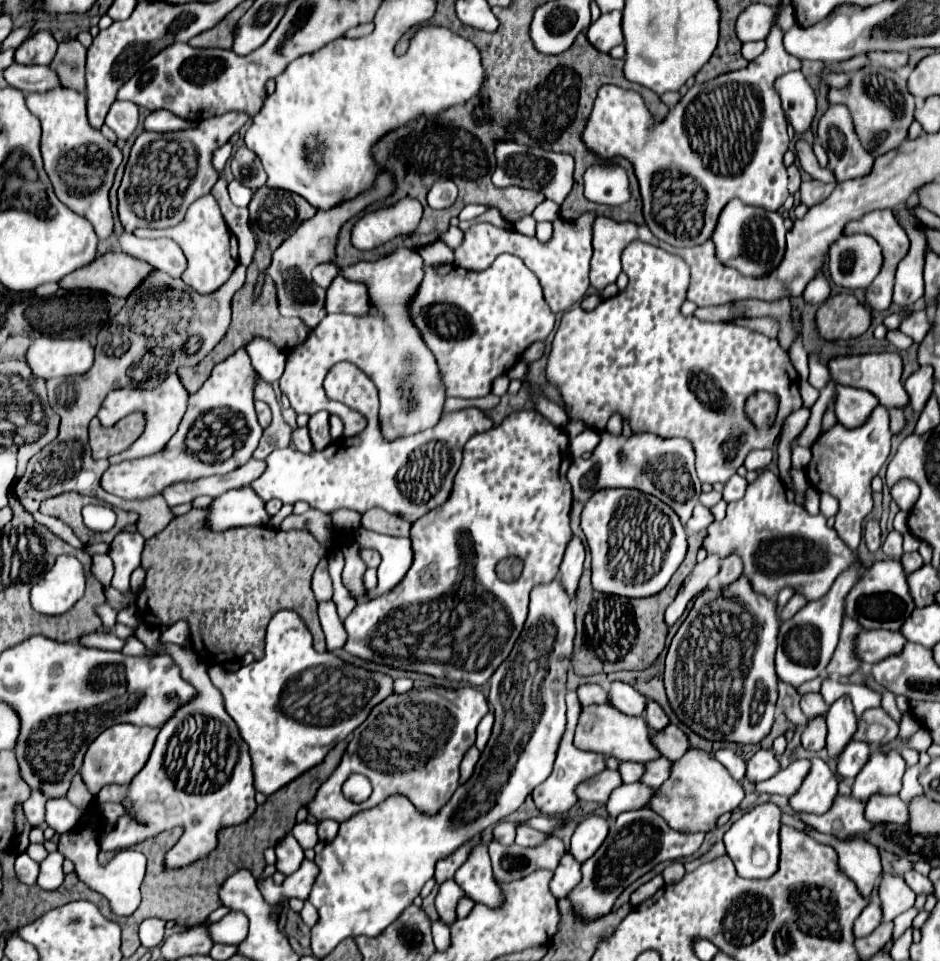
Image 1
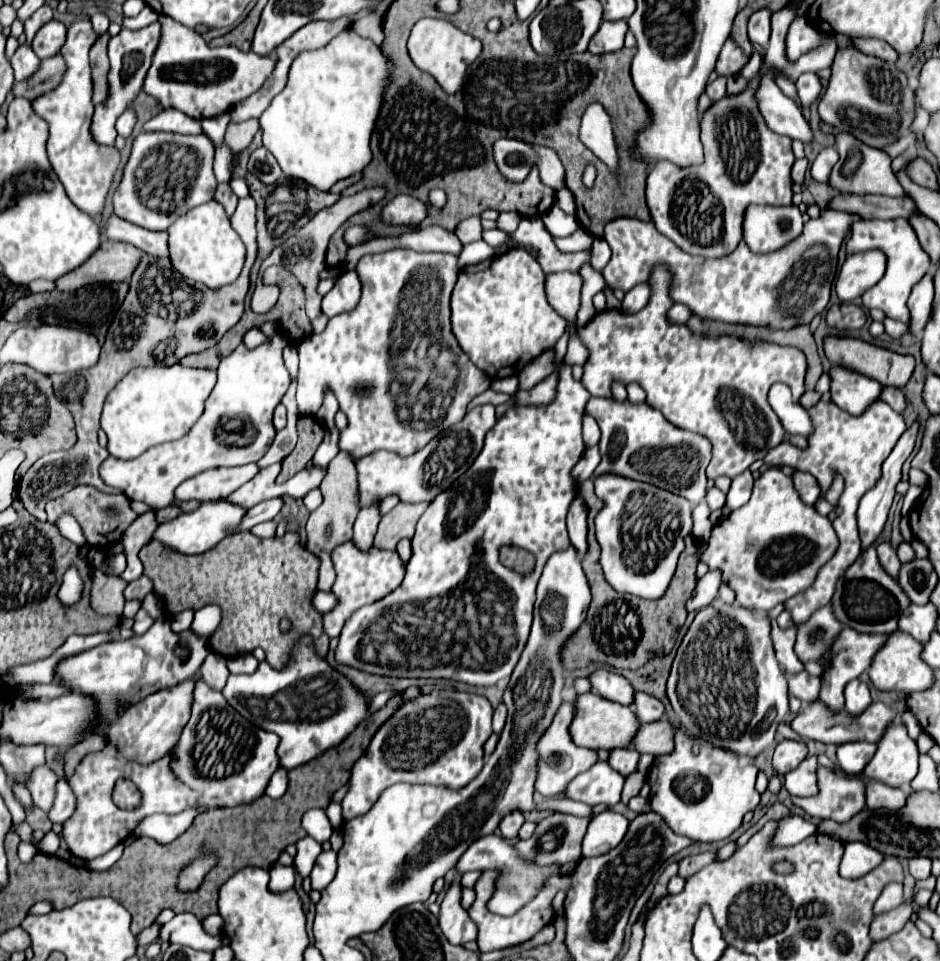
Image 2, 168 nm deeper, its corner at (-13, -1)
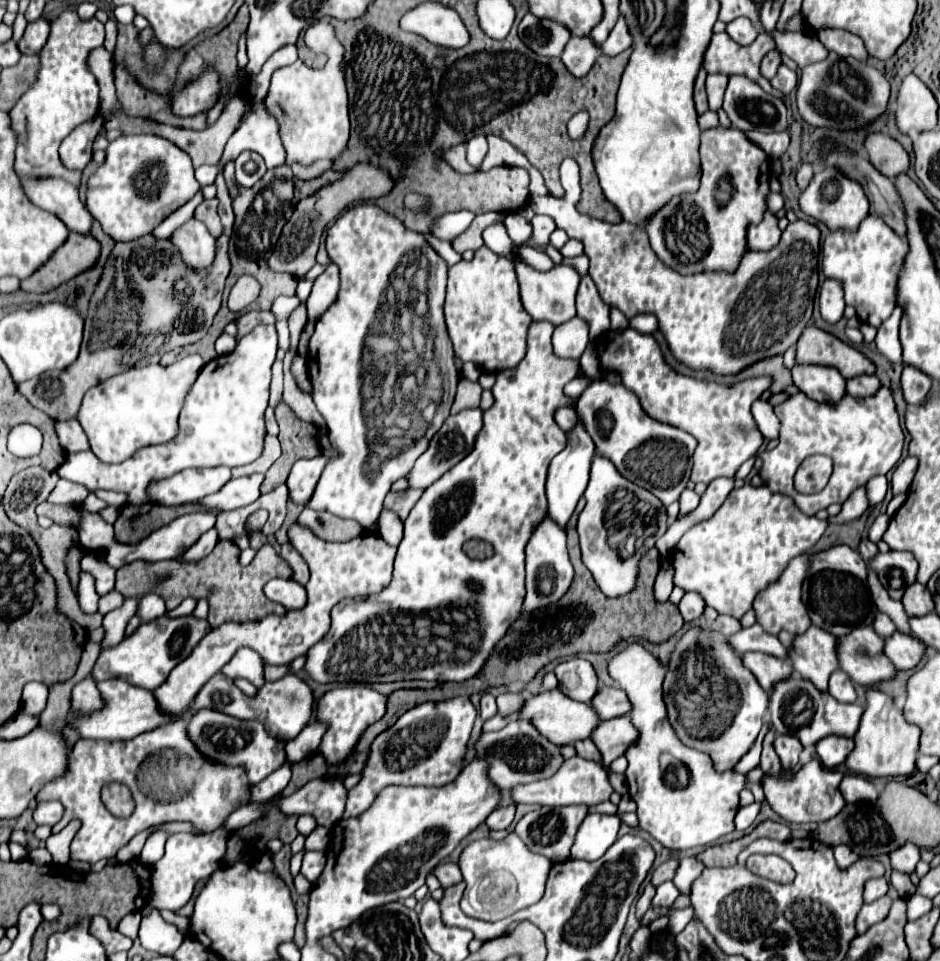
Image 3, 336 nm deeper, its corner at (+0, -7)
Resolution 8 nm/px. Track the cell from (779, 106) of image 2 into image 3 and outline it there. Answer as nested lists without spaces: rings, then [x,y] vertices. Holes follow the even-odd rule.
[[[730,75],[728,77],[728,87],[724,93],[724,111],[728,113],[732,125],[740,131],[772,133],[772,131],[788,129],[788,111],[786,111],[784,101],[766,93],[758,83],[750,81],[744,75]]]

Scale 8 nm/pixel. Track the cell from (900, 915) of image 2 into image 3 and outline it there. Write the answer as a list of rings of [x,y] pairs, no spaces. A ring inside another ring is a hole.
[[[884,895],[882,899],[876,899],[874,903],[864,903],[858,917],[856,917],[856,931],[864,933],[866,927],[882,921],[886,917],[886,913],[890,911],[892,899],[888,895]]]

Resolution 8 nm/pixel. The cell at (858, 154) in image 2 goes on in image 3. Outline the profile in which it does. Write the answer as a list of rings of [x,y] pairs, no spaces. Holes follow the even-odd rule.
[[[824,167],[820,173],[814,173],[810,185],[802,191],[798,203],[804,215],[810,215],[816,221],[824,223],[830,231],[854,231],[860,225],[860,221],[868,215],[868,197],[864,195],[864,189],[856,181],[844,179],[842,173],[834,167]]]

